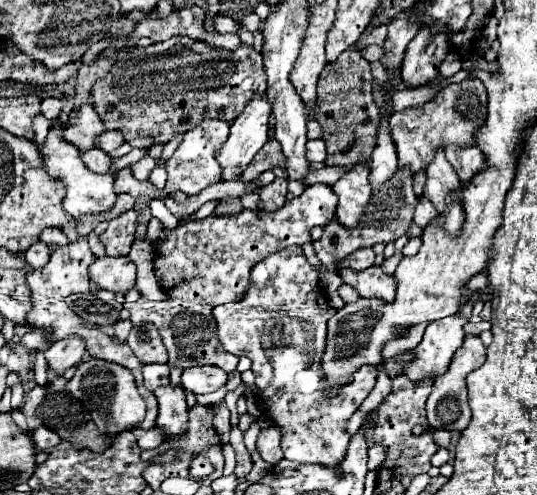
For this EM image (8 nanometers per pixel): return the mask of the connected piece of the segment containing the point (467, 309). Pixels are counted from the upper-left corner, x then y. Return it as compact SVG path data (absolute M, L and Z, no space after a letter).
M474 294L474 296L462 306L460 314L448 316L448 318L442 318L442 320L438 320L438 322L430 322L430 324L428 324L422 342L420 342L420 344L416 346L416 350L414 350L412 362L408 362L408 364L402 368L402 372L404 372L414 384L418 384L418 382L422 382L422 380L436 380L438 376L442 376L442 374L448 370L454 352L462 346L462 338L464 338L462 326L468 322L470 312L472 312L472 304L474 304L478 298L480 298L480 294Z

